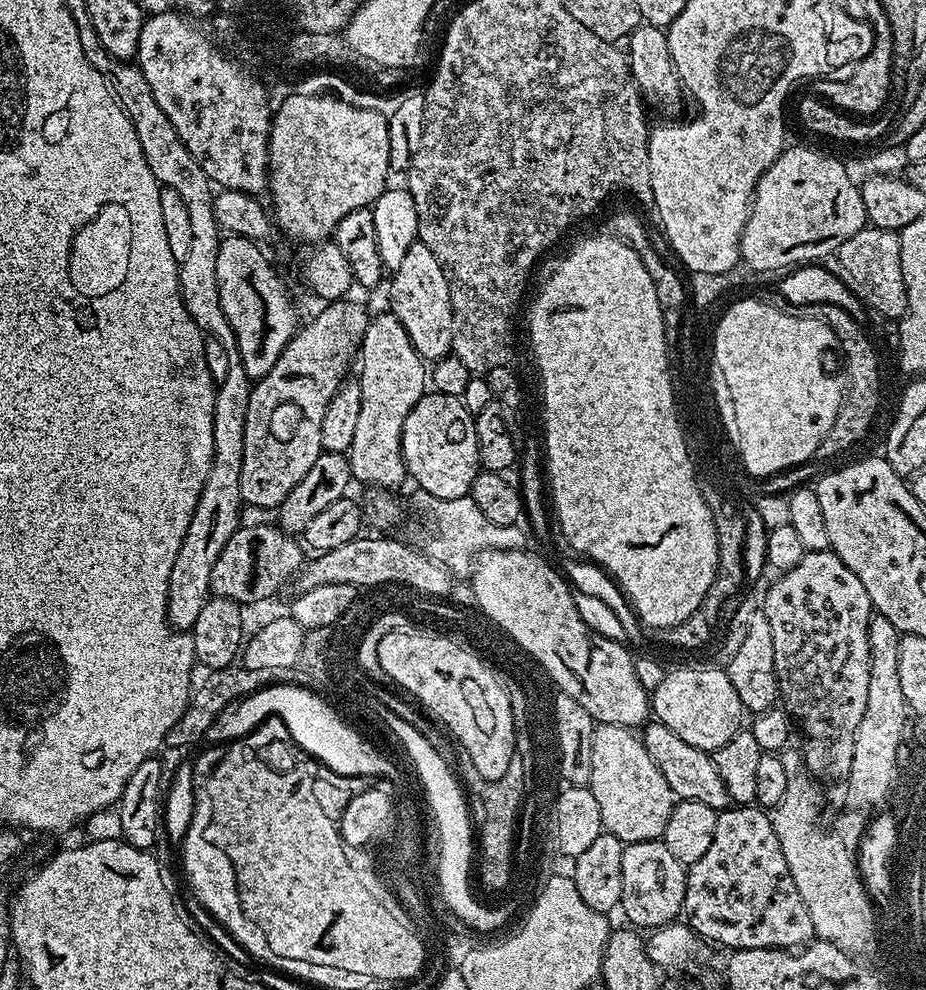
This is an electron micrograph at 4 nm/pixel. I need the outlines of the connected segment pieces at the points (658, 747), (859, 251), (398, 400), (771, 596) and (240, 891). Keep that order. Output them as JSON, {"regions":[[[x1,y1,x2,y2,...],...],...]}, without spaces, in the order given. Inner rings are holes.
{"regions":[[[657,719,643,725,642,739,646,746,646,754,650,754,654,766,662,770,662,778,666,778,666,786,670,786,673,797,703,802,705,806,717,810,729,807,726,786,723,785,722,777,718,774,718,766,714,766,709,753,682,742,682,738,678,738,678,734,670,730,670,726,662,726,662,722]],[[866,226,854,234,854,238,846,238,842,246,835,252,834,260,840,263,839,271,851,288,854,295,865,308,877,312,892,322,899,321,908,309,908,287,902,278,902,246,900,233,885,228]],[[384,310,381,316,373,315,368,321,368,329,364,340,360,344,358,353,358,368,360,364,360,389,362,390,362,411,358,413,358,423,354,430,354,442,350,442,347,450,347,458,352,467,352,479,364,484,373,484,376,490,388,490,384,488,396,488,403,480,406,480,404,455,402,454,402,430,406,426,406,418,410,410,424,397,426,391,425,361,414,350,410,342,410,334,406,334,406,326,398,322,398,318,391,310]],[[834,551,826,552,805,552,802,562,798,566,783,569,780,576,768,588,768,593,764,596,764,608,762,614,766,622,770,622,770,634,774,637,774,666,776,667,776,680,780,684,778,693,782,701,782,708,789,717,794,721,795,727,800,727,804,731,804,748,802,755,804,765,808,767,809,773,817,781,836,780,843,781,846,774,850,773,850,762,854,762,854,734,858,730,858,725,862,722,862,714,866,714,866,697,870,691,870,622,874,615,874,609,870,602,870,594,866,594,866,586,862,586,858,574,838,558]],[[211,824,198,836,198,832,186,834,181,843,182,864,189,877,193,897,211,915,213,919,242,944,246,951,252,955,266,960,269,956,271,945,269,944,268,932,264,932,264,924,248,912,248,904,244,904,244,884,240,884,240,868,236,868,236,860,228,856,228,848,216,840,216,832,212,832]]]}

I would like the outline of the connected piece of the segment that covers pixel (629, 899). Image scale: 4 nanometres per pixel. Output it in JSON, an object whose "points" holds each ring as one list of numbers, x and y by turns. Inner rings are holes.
{"points":[[661,839,625,845,622,854,622,884,620,910,623,910,627,918,625,921,631,927,655,930,677,921,683,913,687,871]]}

